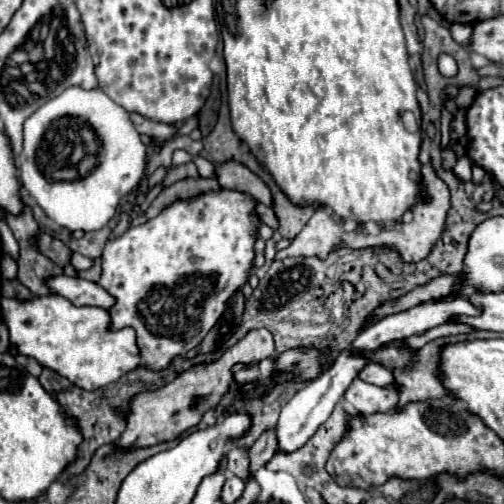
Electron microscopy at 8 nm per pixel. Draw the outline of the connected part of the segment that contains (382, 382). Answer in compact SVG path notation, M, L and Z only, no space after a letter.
M367 364L361 372L357 372L357 378L361 378L363 382L369 382L369 384L375 384L375 386L391 386L395 382L395 376L391 370L385 370L383 366L377 366L377 364Z

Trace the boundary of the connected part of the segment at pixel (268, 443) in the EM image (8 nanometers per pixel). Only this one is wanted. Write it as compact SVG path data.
M269 428L251 446L251 452L249 452L251 472L265 466L265 462L269 462L269 458L273 458L275 452L277 452L277 434L275 434L275 428Z

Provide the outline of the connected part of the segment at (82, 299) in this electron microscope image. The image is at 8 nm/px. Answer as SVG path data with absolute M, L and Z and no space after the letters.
M55 276L55 278L49 278L47 284L53 294L69 298L75 306L99 306L109 310L115 304L115 298L109 292L105 292L99 284L83 278Z

